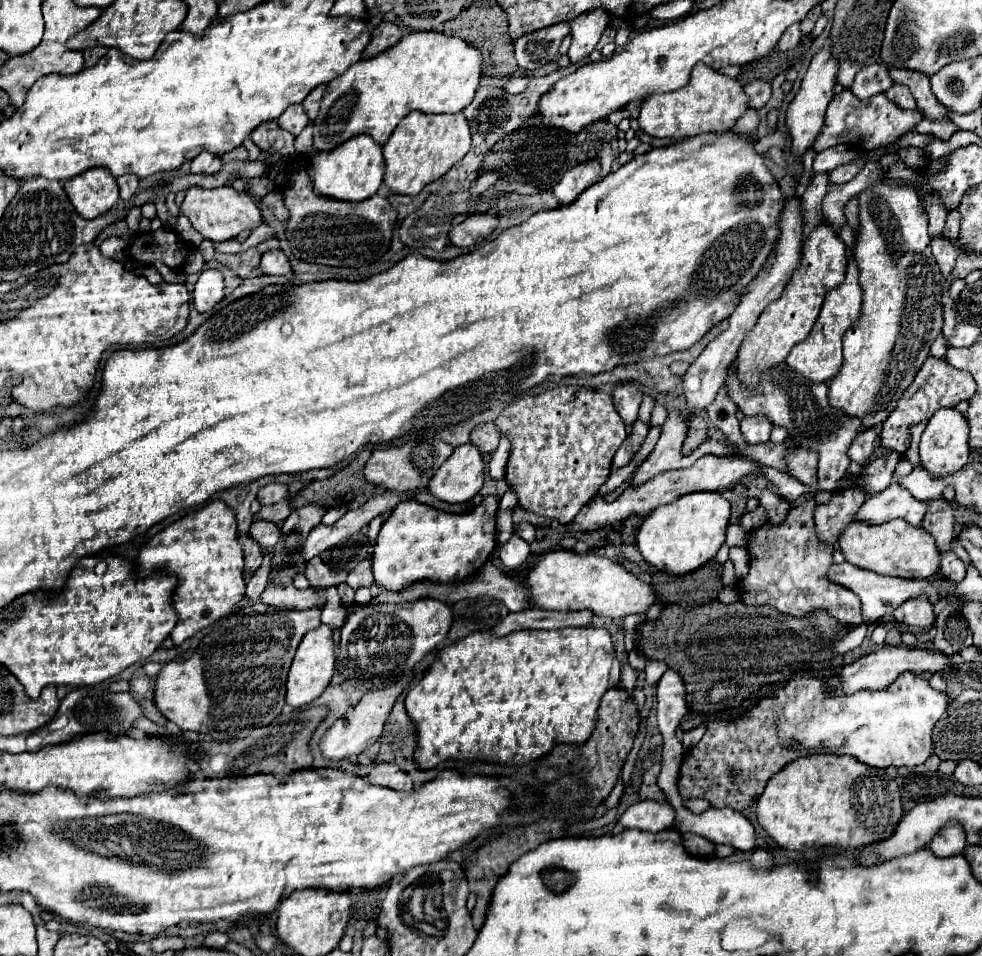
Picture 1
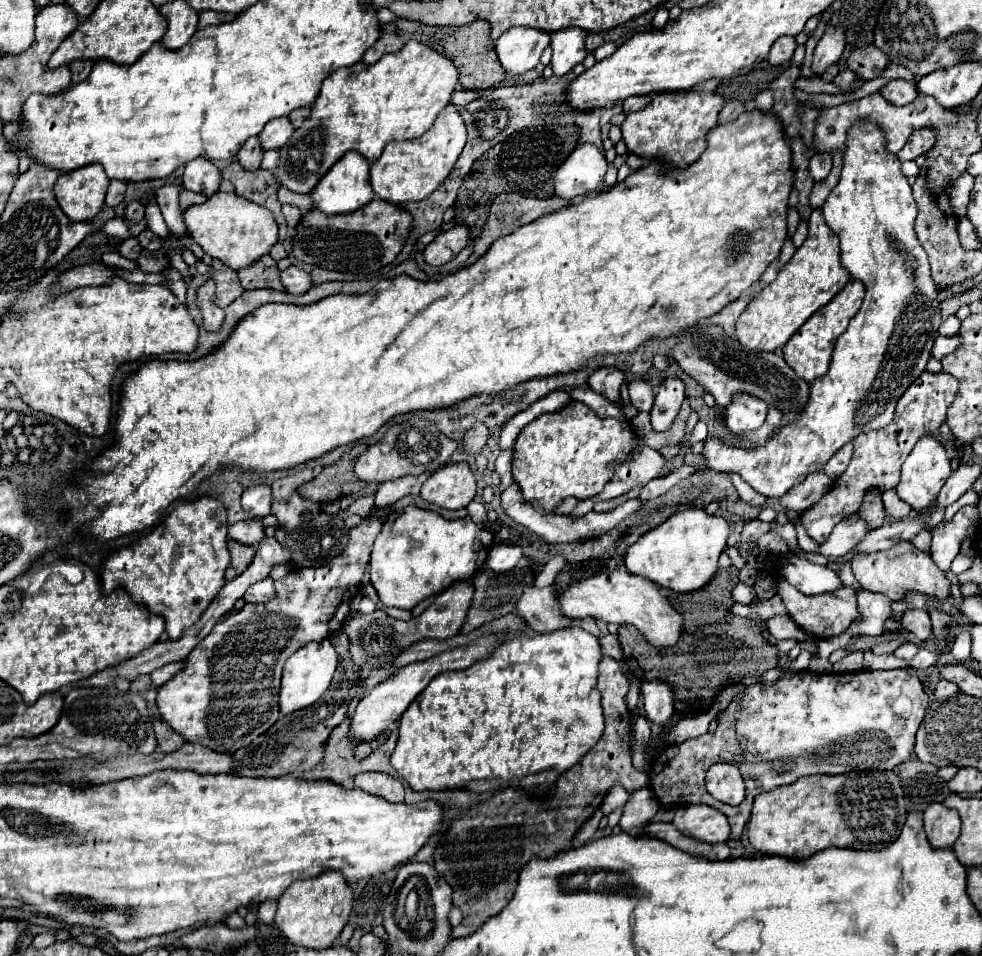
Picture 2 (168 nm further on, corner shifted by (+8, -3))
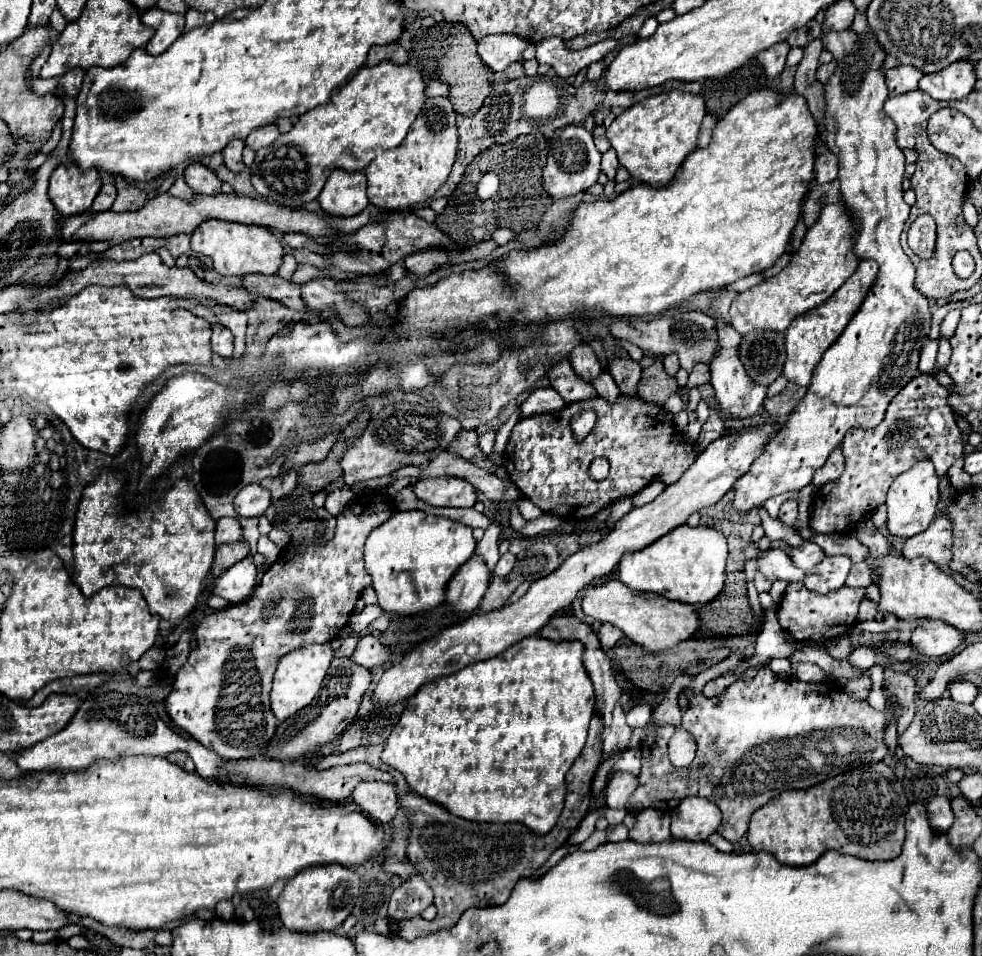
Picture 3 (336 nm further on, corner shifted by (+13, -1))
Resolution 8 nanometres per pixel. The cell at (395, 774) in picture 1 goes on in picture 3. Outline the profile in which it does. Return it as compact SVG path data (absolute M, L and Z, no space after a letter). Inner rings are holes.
M363 781L353 791L353 801L377 823L389 825L397 813L397 793L391 783Z

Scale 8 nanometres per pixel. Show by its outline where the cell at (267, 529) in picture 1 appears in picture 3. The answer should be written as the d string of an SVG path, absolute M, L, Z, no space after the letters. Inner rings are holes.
M221 517L217 521L217 527L215 527L215 543L217 545L223 545L223 543L235 543L239 541L243 535L241 535L241 525L237 519L233 517Z

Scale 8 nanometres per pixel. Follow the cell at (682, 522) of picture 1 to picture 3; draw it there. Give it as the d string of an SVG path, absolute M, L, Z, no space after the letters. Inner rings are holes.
M681 525L657 539L643 551L629 553L619 563L619 579L637 593L657 593L671 601L699 603L713 601L725 585L727 541L721 531L711 527Z

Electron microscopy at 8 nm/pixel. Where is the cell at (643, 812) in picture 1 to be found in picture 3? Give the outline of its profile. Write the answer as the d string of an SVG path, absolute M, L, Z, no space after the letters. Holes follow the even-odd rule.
M615 771L607 783L605 795L607 795L607 805L613 809L625 809L625 803L637 789L637 777L627 771Z

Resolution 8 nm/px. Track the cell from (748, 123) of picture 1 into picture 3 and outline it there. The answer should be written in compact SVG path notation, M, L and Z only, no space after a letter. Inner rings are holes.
M783 41L783 43L777 43L777 45L765 49L763 53L757 55L757 59L759 59L759 63L765 67L765 73L767 73L769 79L777 77L777 75L783 71L787 53L789 53L789 45Z

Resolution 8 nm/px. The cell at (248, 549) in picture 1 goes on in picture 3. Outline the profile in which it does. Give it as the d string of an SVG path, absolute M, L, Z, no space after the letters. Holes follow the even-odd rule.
M237 541L237 543L229 543L229 545L219 545L215 551L215 559L213 559L213 567L211 567L211 575L219 577L223 571L227 571L231 565L239 563L241 559L245 559L249 555L249 543L247 541Z

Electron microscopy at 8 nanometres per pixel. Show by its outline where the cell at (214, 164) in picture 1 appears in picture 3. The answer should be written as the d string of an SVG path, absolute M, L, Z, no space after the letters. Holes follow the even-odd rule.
M189 165L185 169L185 181L199 195L217 195L221 193L221 179L205 165Z

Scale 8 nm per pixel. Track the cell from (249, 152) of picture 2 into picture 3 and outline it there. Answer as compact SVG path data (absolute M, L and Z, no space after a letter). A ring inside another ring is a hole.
M235 139L235 141L231 141L231 143L223 149L223 153L221 153L221 155L223 155L225 165L227 165L233 173L241 173L241 171L245 169L243 159L241 159L243 147L245 147L245 143L243 143L243 141L239 141L239 139Z

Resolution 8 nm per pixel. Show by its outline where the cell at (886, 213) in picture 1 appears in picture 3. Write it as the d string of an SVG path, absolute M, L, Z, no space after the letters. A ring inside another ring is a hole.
M867 29L867 33L857 35L859 45L851 49L843 59L837 61L835 73L829 77L825 87L825 143L831 153L839 157L839 183L847 209L851 211L857 231L855 231L855 253L861 259L873 259L879 263L879 275L863 301L861 309L855 313L851 323L845 327L841 337L827 349L823 355L815 377L807 389L807 395L797 403L795 411L789 415L789 421L779 431L775 439L771 439L751 471L743 475L733 491L735 491L735 509L739 515L747 515L749 511L763 507L763 503L775 495L787 491L801 491L813 479L813 473L827 461L833 449L837 449L851 427L873 429L883 421L885 409L891 399L917 375L917 363L923 343L927 341L929 325L931 325L931 309L929 301L913 287L915 267L909 257L903 253L899 237L909 217L909 205L903 201L903 173L905 173L905 157L903 151L895 143L895 123L883 113L883 101L887 101L889 91L885 85L883 61L887 53L877 41L877 33Z

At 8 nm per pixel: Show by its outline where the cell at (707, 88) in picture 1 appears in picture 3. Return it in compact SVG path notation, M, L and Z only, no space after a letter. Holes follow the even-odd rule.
M673 89L669 93L641 99L625 109L607 129L607 139L615 149L619 163L631 177L649 183L651 187L661 187L673 179L683 159L697 149L697 135L705 113L705 101L701 95Z

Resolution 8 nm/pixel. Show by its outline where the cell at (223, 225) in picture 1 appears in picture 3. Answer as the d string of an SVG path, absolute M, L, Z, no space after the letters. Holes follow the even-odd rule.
M209 219L195 229L195 233L191 235L191 249L203 257L211 257L213 269L219 275L247 275L247 273L275 275L285 255L281 241L265 227L229 223L219 219Z

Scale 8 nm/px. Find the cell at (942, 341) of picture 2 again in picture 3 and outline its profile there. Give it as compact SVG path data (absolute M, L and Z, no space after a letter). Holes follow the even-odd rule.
M927 341L921 349L919 357L919 371L931 375L935 369L935 359L937 359L937 341Z

